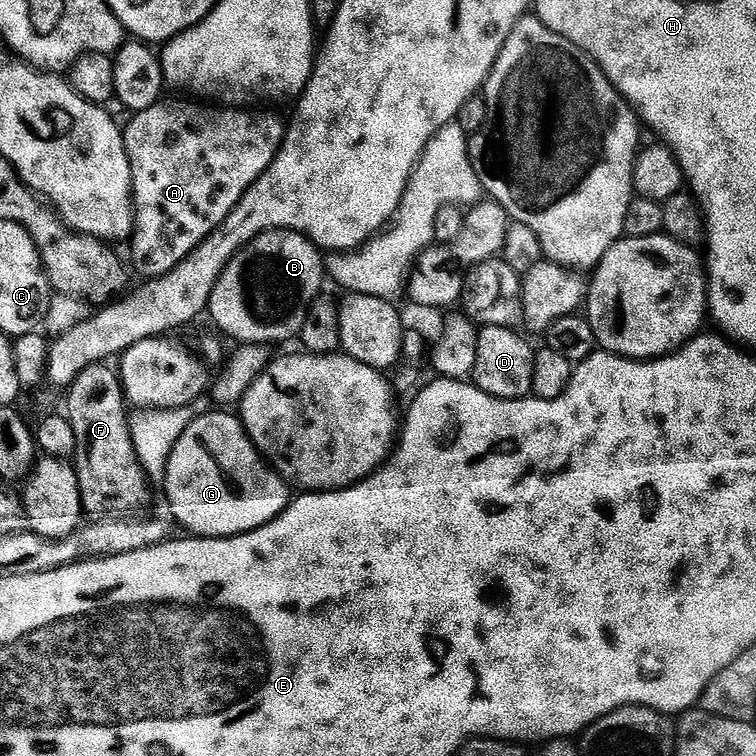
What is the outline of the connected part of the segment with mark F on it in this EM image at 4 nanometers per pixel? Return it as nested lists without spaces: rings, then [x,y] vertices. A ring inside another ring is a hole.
[[[107,363],[92,364],[67,389],[68,421],[74,426],[76,455],[74,467],[80,487],[80,504],[92,518],[128,518],[148,504],[150,481],[140,465],[132,431],[128,425],[129,413],[124,413],[126,397],[124,386],[115,367]]]

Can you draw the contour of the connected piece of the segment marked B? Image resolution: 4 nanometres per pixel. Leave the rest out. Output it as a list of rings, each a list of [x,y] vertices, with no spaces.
[[[274,228],[254,237],[228,263],[226,270],[218,278],[208,303],[212,320],[229,336],[240,344],[262,344],[273,346],[283,340],[294,341],[301,335],[307,312],[320,288],[326,281],[326,260],[321,249],[300,232],[290,232],[287,228]]]

